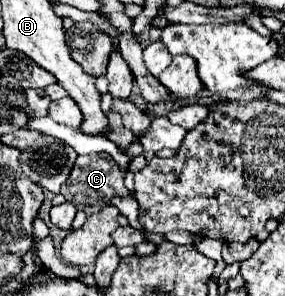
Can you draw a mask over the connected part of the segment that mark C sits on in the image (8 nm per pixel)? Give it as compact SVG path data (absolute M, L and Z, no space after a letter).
M100 153L100 155L78 157L76 163L74 163L74 169L72 169L68 181L62 185L60 193L78 211L84 211L86 215L92 215L92 213L102 211L114 195L120 195L120 197L128 195L128 189L124 187L124 173L120 171L120 167L106 153Z

